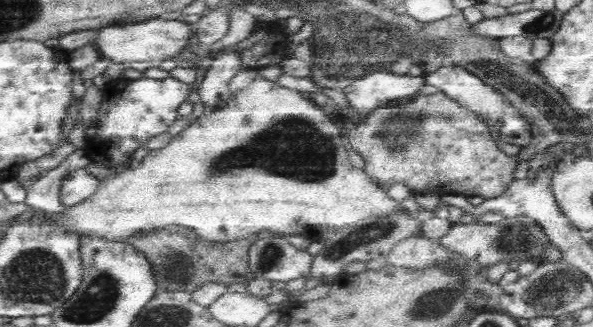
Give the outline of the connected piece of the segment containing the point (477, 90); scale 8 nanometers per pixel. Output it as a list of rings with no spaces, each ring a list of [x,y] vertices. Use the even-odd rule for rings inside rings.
[[[455,64],[442,65],[436,71],[425,73],[422,76],[422,83],[433,85],[449,97],[453,97],[455,101],[470,106],[471,109],[477,109],[488,125],[495,122],[499,123],[501,125],[500,137],[510,145],[518,145],[524,148],[533,141],[530,124],[521,110],[511,105],[500,92],[488,86],[473,72]]]

